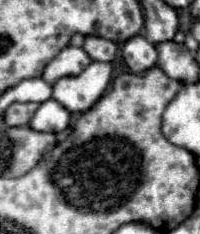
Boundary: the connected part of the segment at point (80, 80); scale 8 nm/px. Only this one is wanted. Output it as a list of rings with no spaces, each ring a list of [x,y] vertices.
[[[93,61],[81,75],[59,79],[53,85],[53,99],[57,99],[71,113],[87,111],[109,87],[111,73],[111,63]]]

